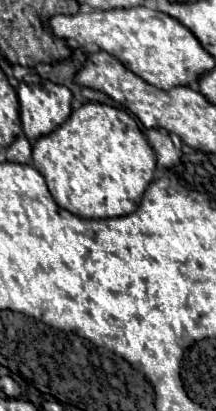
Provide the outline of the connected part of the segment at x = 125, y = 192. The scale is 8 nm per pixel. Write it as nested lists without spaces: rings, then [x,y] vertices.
[[[85,103],[53,133],[39,137],[33,143],[33,167],[45,177],[47,187],[61,209],[83,219],[123,217],[133,213],[155,173],[155,151],[147,143],[135,119],[125,111],[103,103]]]

